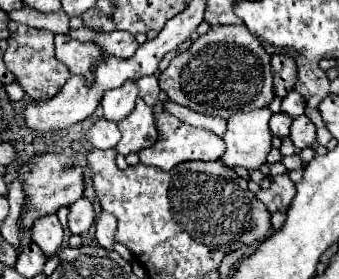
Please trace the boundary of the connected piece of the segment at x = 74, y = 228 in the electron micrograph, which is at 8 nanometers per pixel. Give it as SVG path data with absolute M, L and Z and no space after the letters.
M86 198L76 200L68 212L68 230L72 234L84 234L94 224L94 218L96 214L94 214L92 202Z

